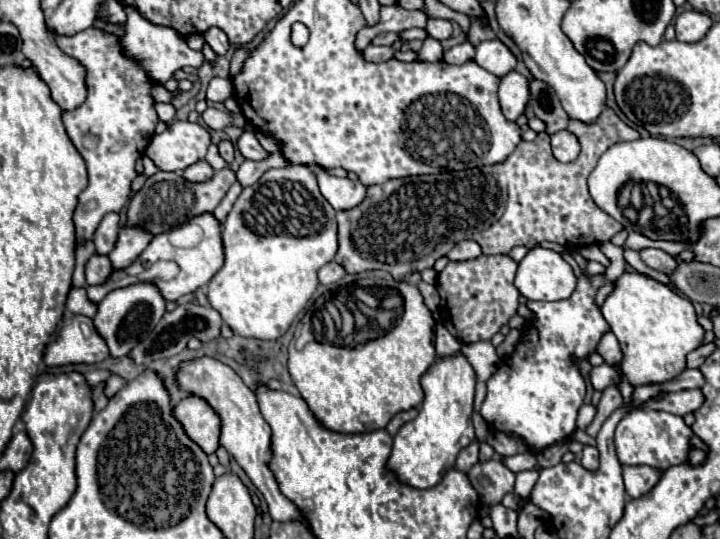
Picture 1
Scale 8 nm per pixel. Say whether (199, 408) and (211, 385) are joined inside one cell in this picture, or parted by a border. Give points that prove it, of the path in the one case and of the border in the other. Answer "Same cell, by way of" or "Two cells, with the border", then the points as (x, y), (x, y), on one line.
Two cells, with the border (190, 394), (206, 399), (211, 404), (211, 407), (214, 407), (215, 411), (221, 416), (220, 445)

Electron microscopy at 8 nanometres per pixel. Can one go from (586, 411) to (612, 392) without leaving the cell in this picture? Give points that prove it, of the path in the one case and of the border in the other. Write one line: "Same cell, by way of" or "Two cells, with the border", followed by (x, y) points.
Two cells, with the border (585, 430), (591, 424), (591, 421), (595, 418), (597, 412), (596, 406)

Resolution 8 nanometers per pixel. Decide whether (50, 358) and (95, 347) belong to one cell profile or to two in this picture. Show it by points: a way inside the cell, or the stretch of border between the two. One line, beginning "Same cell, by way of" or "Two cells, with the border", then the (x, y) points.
Same cell, by way of (72, 348)

